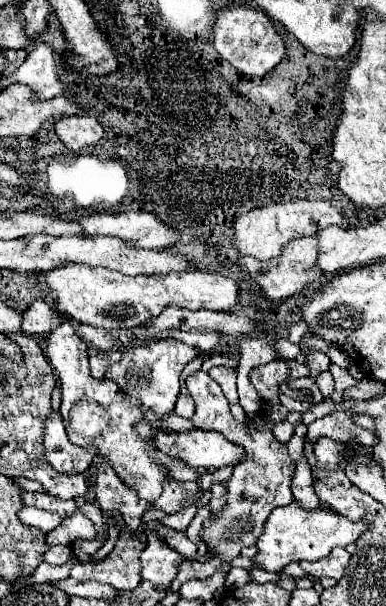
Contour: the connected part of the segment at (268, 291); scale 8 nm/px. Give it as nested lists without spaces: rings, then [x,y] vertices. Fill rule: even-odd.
[[[300,237],[296,241],[290,241],[290,245],[284,245],[284,251],[280,257],[274,257],[270,261],[258,261],[252,257],[240,257],[238,265],[248,271],[248,275],[258,283],[260,293],[268,301],[280,301],[292,297],[296,291],[308,289],[314,281],[322,277],[322,271],[316,267],[318,259],[318,243],[316,237]]]

